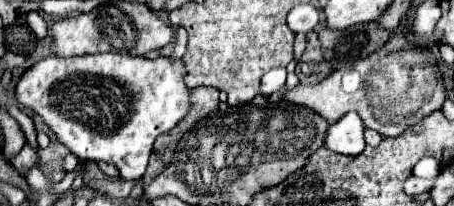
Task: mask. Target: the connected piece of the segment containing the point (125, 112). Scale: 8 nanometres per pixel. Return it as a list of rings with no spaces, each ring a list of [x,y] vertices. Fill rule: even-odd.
[[[100,53],[92,57],[48,57],[30,67],[16,85],[16,99],[26,109],[42,115],[48,127],[56,133],[78,159],[82,161],[106,161],[114,163],[120,171],[120,179],[134,181],[146,171],[148,157],[152,153],[154,139],[168,133],[188,113],[190,89],[182,83],[184,65],[182,61],[172,63],[168,57],[144,59],[124,57],[120,53]]]

